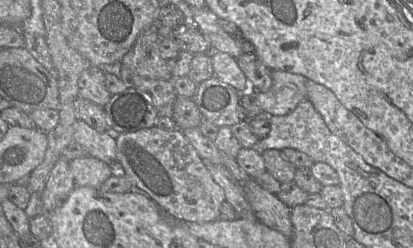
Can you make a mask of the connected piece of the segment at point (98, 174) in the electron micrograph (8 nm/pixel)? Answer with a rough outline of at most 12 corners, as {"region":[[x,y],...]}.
{"region":[[91,156],[70,160],[75,187],[99,188],[113,174]]}

